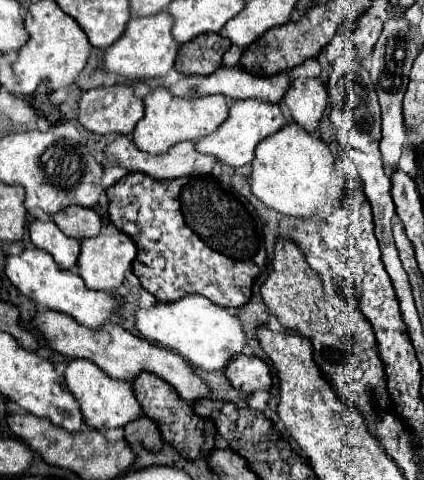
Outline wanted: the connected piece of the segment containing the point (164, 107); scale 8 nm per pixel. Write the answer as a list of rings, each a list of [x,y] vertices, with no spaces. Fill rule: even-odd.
[[[153,87],[145,97],[145,117],[137,123],[133,131],[135,145],[145,153],[165,153],[171,145],[181,141],[197,141],[217,129],[227,119],[229,107],[223,95],[205,95],[205,97],[175,97],[167,87]]]

